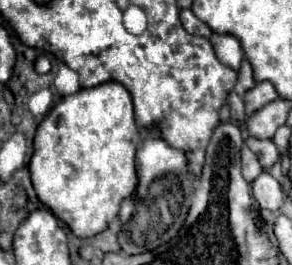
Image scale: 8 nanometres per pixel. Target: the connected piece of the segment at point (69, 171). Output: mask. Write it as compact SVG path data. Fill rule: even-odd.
M107 81L97 87L79 89L73 95L63 97L39 123L35 133L35 153L29 161L31 181L37 197L47 205L77 237L93 237L107 229L109 221L117 217L119 205L135 191L135 151L139 147L141 133L133 117L133 101L129 91L117 83Z

